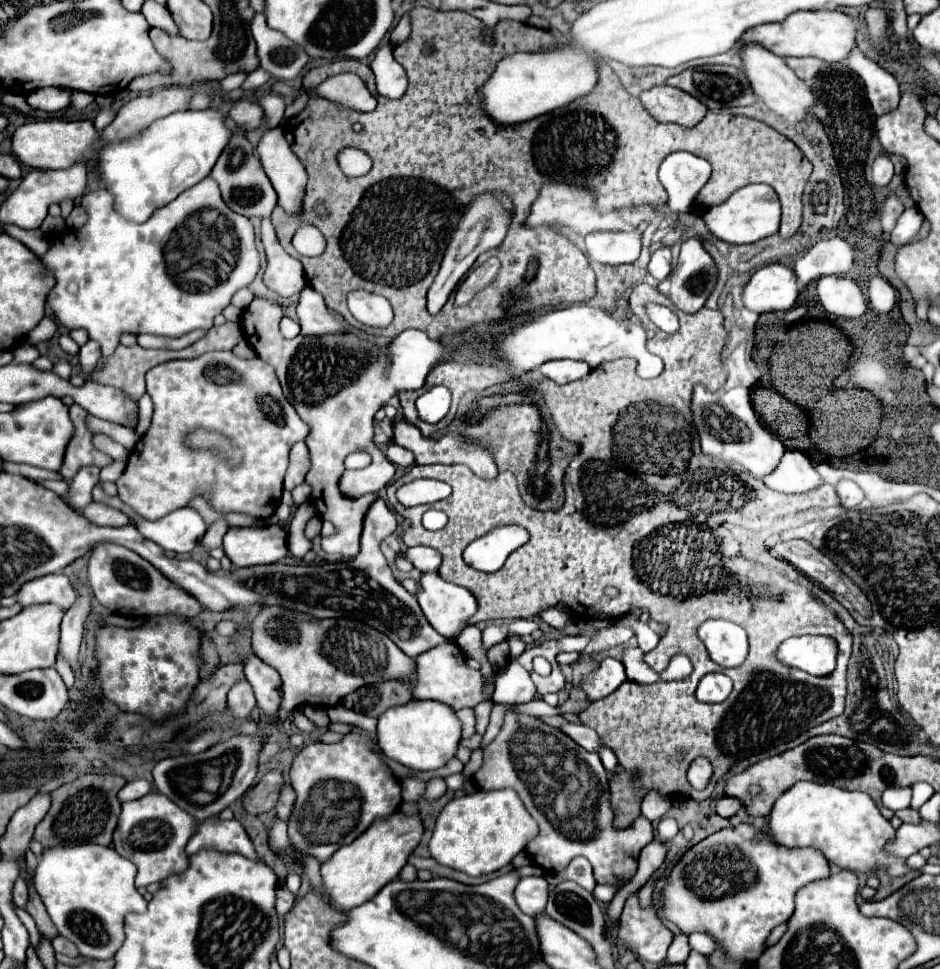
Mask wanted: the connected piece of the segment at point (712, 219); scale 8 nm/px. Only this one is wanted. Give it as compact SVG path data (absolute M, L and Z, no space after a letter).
M746 185L744 189L734 191L724 203L708 207L704 213L704 221L708 229L722 241L728 241L732 245L744 245L744 243L756 243L762 237L774 235L780 227L780 201L776 199L776 193L770 185Z

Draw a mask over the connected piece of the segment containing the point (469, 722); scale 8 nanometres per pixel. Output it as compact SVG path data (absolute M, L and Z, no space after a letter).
M460 709L458 711L458 719L462 721L462 727L464 727L464 739L468 739L468 737L472 737L474 733L476 733L476 729L474 729L474 725L476 725L476 717L474 717L474 709Z

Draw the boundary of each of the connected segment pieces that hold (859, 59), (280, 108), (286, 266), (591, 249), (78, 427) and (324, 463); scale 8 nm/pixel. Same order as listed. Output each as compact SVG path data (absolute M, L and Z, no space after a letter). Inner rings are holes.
M854 49L852 55L846 59L846 65L862 77L868 101L876 115L884 115L900 103L898 81L886 69L878 67L878 63L870 61L862 51Z
M266 93L260 97L260 105L266 111L266 123L270 129L274 129L282 117L284 117L284 109L286 109L286 101L282 95L274 95L274 93Z
M270 217L262 219L262 243L268 259L264 283L282 297L290 297L294 291L302 291L302 283L306 283L304 267L298 259L282 249Z
M649 221L642 222L632 231L594 231L586 235L586 249L594 261L606 265L624 265L640 257L642 233Z
M72 405L70 407L70 419L74 423L74 435L70 437L66 451L64 451L64 463L60 467L60 475L70 481L72 475L76 475L76 471L80 467L86 465L98 465L98 467L106 467L112 463L112 459L108 455L104 455L102 451L96 451L96 447L92 445L92 433L86 427L86 411L80 405Z
M254 299L242 317L244 333L258 357L276 369L286 399L312 429L306 437L312 461L306 483L312 485L312 505L318 509L320 517L328 519L336 527L334 535L322 537L322 549L326 553L338 553L352 559L360 549L364 515L378 497L373 493L384 489L394 477L392 463L376 449L372 441L374 415L396 393L420 389L426 383L428 373L438 363L454 359L456 349L446 347L440 339L430 339L418 329L402 331L390 341L390 345L386 345L386 349L376 339L368 339L352 331L322 337L300 335L294 339L284 339L278 327L282 318L278 305L264 299ZM356 451L370 453L372 463L364 469L344 471L344 459ZM338 481L340 489L336 487ZM346 495L356 495L358 498Z

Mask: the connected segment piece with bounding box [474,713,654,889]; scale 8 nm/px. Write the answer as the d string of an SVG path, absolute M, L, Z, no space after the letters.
M508 713L496 741L484 747L484 765L474 775L474 783L480 789L510 787L520 795L540 827L538 837L526 845L526 851L548 873L560 873L574 857L584 855L592 863L598 883L620 889L634 877L642 847L654 839L652 823L646 817L638 817L624 831L612 827L608 775L598 753L576 747L568 735L536 717Z

